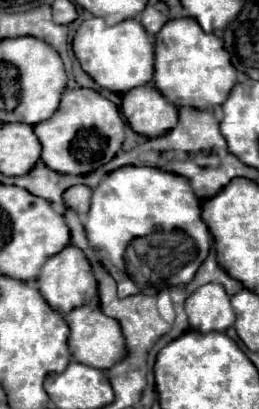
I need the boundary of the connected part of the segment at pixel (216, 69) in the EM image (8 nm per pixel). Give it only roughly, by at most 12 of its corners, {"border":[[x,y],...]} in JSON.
{"border":[[172,19],[154,85],[176,107],[222,105],[236,69],[214,33]]}

